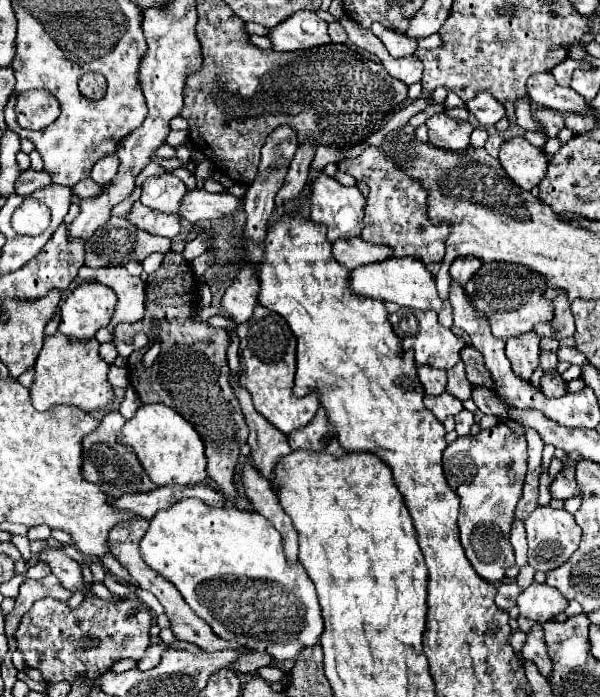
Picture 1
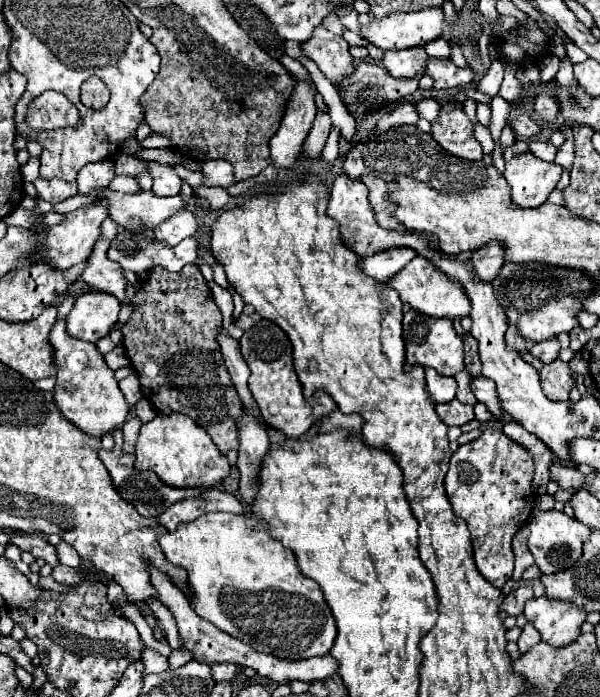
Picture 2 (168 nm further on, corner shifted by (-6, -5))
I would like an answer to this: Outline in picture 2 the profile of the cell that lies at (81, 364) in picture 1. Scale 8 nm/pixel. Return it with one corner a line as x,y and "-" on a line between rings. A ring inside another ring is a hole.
56,319
50,331
50,343
54,347
54,363
58,367
54,401
62,415
68,417
68,421
72,421
78,429
94,437
100,437
124,425
130,413
130,405
126,403
124,393
120,391
118,381
114,379
114,371
106,367
104,357
96,349
96,345
70,337
66,333
64,319

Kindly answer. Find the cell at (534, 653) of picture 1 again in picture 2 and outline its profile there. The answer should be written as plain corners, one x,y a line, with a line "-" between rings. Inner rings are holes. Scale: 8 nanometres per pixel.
526,623
526,627
522,629
522,635
520,635
520,639
516,643
518,643
520,653
526,653
532,645
540,643
540,633
536,631
536,627
532,623

